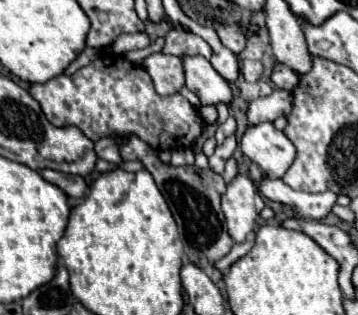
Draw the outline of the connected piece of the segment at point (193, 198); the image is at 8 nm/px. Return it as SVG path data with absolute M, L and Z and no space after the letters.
M132 136L122 146L120 156L122 156L122 160L140 160L144 170L148 170L154 176L162 196L170 204L170 210L172 210L172 214L176 218L176 224L178 224L178 230L180 230L180 240L182 240L186 256L190 260L198 262L202 266L202 270L216 284L220 284L222 282L222 272L216 270L214 264L222 256L226 256L230 252L230 248L234 246L234 240L228 236L228 230L226 230L224 212L220 208L220 198L222 198L224 190L226 190L226 184L224 184L222 176L214 174L210 168L202 170L198 166L182 166L182 168L168 166L158 158L156 150L152 150L152 146L142 142L138 136Z

